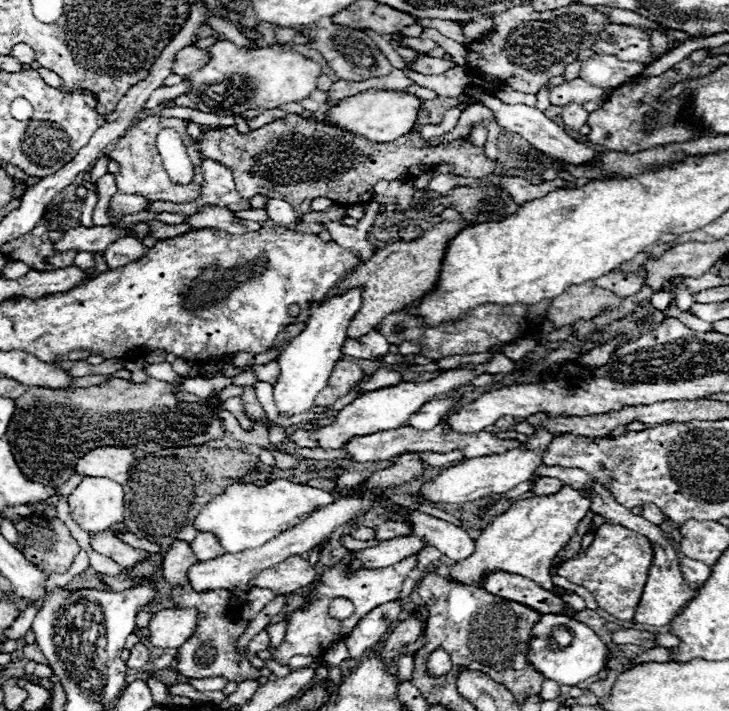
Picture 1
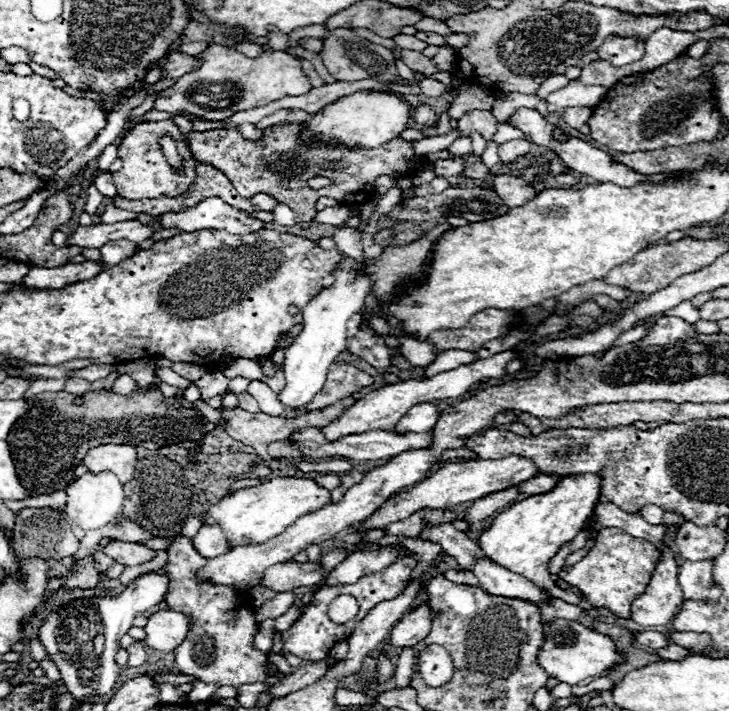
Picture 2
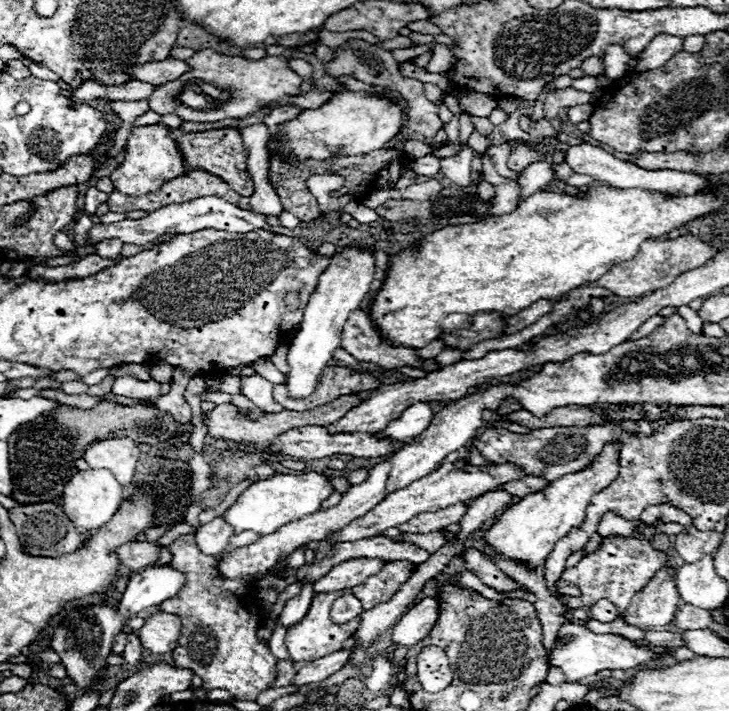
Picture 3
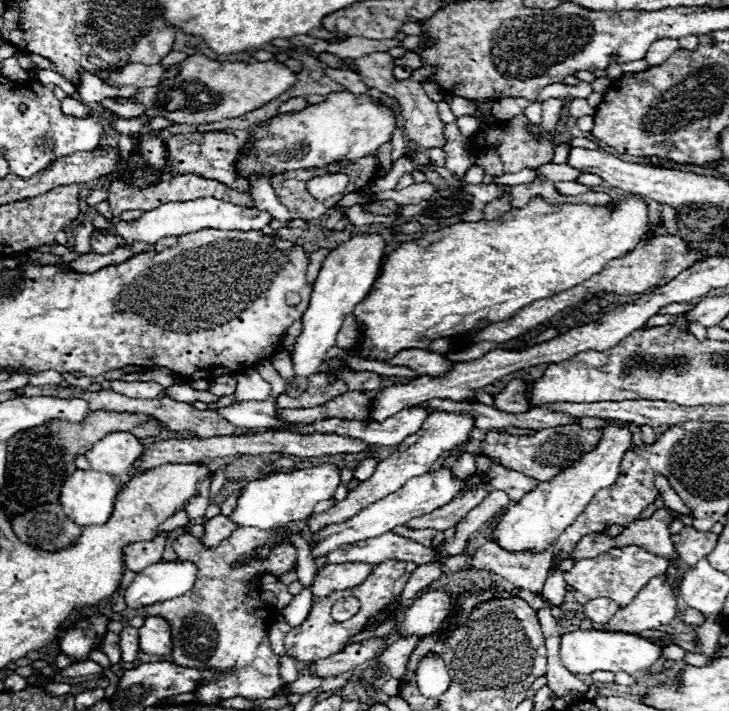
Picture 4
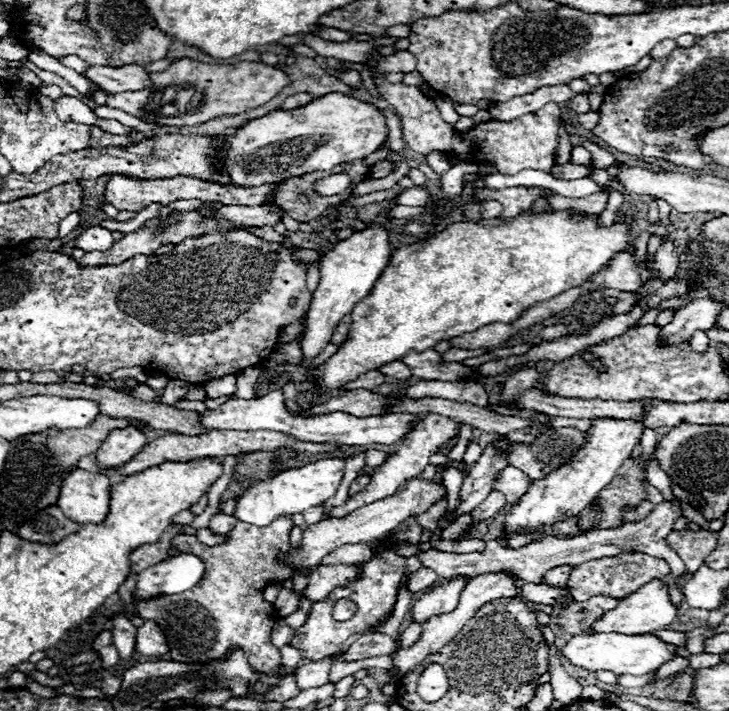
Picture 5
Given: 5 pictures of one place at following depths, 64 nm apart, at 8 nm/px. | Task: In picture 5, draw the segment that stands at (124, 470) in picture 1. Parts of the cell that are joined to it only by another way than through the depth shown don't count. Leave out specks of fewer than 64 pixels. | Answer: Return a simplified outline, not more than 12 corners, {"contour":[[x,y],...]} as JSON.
{"contour":[[134,426],[108,432],[96,450],[102,468],[138,454],[146,434]]}

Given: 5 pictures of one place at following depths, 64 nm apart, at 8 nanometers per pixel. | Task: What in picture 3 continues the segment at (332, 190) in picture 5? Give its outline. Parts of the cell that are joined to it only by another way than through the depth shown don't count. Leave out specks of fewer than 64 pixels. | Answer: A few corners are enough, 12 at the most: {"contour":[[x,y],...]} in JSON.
{"contour":[[330,174],[312,176],[308,190],[324,212],[338,210],[352,196],[332,198],[330,192],[343,186],[344,178]]}

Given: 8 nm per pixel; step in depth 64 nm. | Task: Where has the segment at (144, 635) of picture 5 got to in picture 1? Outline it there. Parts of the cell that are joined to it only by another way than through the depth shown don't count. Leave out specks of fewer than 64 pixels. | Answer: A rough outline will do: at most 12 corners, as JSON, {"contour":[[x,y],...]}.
{"contour":[[194,608],[154,612],[148,642],[180,648],[196,630]]}

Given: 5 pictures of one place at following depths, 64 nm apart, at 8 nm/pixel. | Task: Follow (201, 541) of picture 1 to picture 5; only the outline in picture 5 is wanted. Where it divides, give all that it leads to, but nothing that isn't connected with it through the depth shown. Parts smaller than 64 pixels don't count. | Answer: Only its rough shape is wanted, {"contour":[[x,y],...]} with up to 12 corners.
{"contour":[[214,514],[210,530],[228,534],[236,526],[236,516]]}

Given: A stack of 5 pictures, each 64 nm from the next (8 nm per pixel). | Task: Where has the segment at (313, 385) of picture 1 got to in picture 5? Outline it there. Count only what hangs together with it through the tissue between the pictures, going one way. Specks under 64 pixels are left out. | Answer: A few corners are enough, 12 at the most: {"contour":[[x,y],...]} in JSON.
{"contour":[[382,224],[322,256],[308,308],[306,360],[388,266]]}

